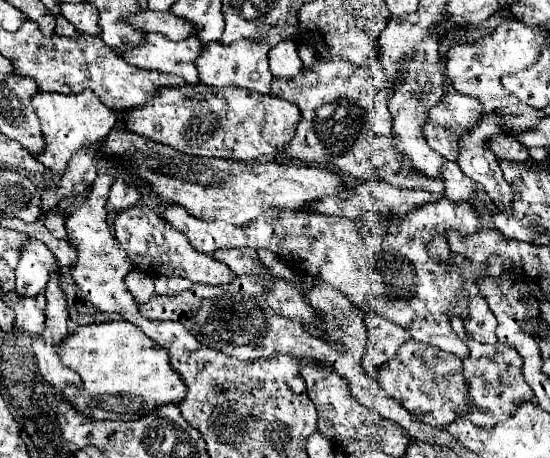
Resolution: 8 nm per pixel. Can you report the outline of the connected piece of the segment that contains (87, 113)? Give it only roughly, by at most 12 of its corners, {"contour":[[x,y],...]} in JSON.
{"contour":[[90,90],[36,92],[44,150],[64,172],[78,148],[98,142],[116,112]]}

